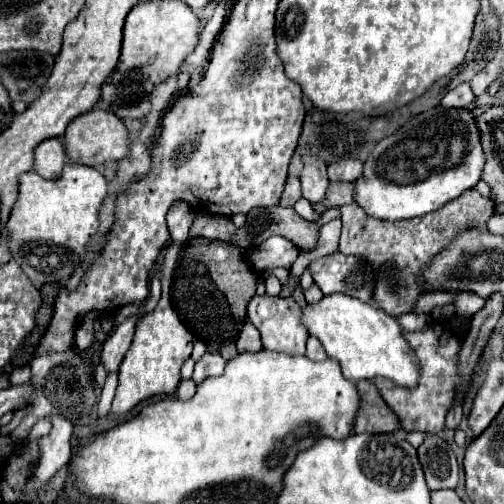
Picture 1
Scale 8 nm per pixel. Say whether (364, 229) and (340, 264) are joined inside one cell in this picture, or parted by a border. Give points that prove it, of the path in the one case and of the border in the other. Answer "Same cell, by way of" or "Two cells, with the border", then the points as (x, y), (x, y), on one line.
Two cells, with the border (337, 252), (359, 257), (371, 267), (374, 276), (371, 302)

